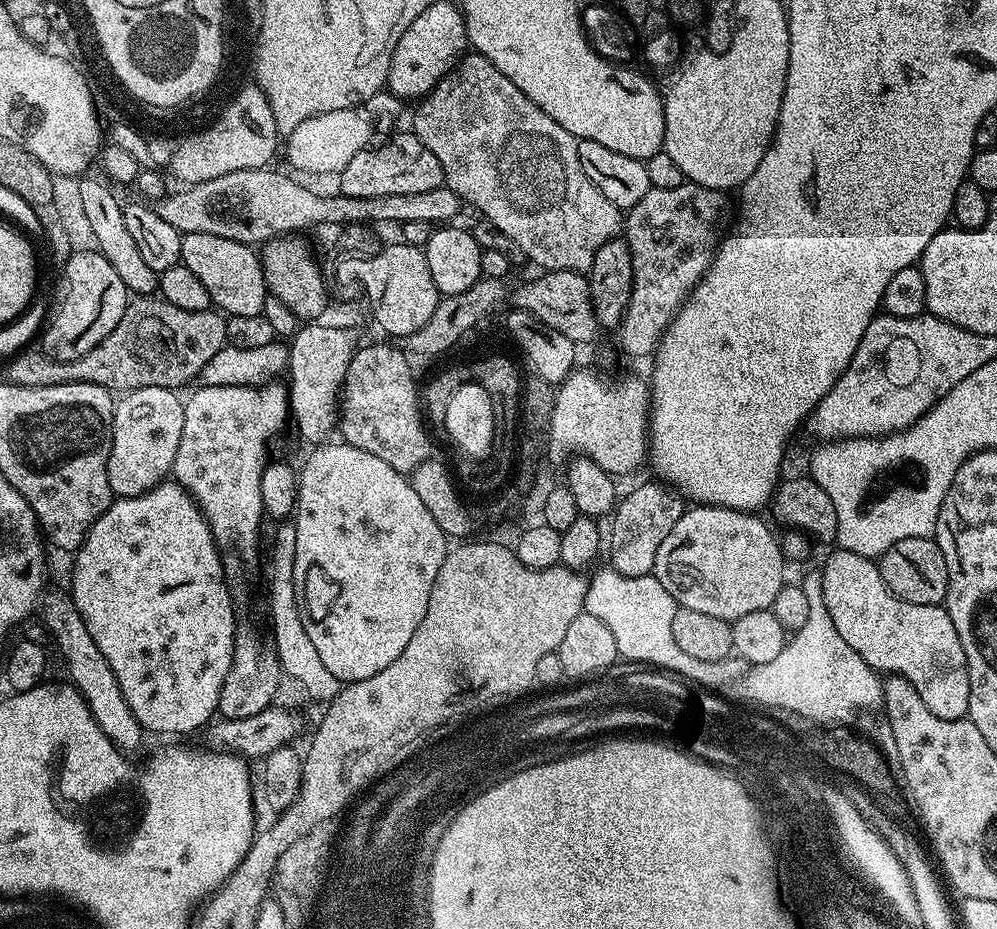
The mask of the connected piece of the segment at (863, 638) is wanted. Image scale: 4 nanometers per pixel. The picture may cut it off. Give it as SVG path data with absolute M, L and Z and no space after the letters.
M835 550L819 573L822 596L830 610L830 622L877 674L904 676L918 690L918 698L938 718L963 720L970 702L970 678L966 654L950 622L948 609L938 605L918 606L895 596L886 586L875 559Z

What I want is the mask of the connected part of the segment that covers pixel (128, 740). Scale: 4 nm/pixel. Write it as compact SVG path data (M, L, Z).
M52 592L48 596L48 601L44 604L43 623L49 633L54 637L54 644L60 647L62 655L68 659L68 672L71 683L76 685L84 699L88 702L88 709L92 711L92 717L96 720L96 725L104 731L116 747L125 754L132 754L132 751L146 739L146 733L140 727L138 718L126 706L126 698L122 698L122 690L114 678L114 672L110 666L103 662L98 662L98 653L94 646L94 638L90 638L90 630L86 630L86 622L82 622L82 614L74 606L71 595L60 592Z

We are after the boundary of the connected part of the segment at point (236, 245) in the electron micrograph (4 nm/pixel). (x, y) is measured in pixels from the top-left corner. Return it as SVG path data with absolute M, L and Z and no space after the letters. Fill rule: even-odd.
M185 232L180 238L180 258L200 279L202 286L206 286L213 305L221 313L228 316L258 316L263 313L270 293L264 281L260 257L249 245L230 238L218 238L218 234Z

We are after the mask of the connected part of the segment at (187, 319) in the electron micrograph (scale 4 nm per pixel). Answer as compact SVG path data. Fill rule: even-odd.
M155 295L136 296L129 299L122 318L118 318L118 326L94 350L86 350L82 358L56 360L42 350L24 350L7 361L3 379L14 386L93 384L113 394L146 386L180 390L183 384L195 381L206 362L228 344L227 325L227 319L216 310L178 310L178 306L170 306L170 302Z

